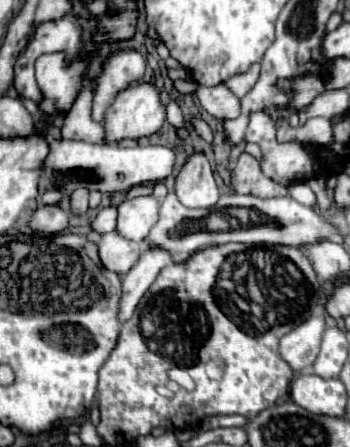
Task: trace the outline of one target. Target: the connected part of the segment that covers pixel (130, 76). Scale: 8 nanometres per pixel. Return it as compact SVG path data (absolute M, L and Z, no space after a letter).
M136 50L110 54L98 78L98 90L94 94L94 108L92 108L94 120L102 122L104 110L112 104L114 96L132 82L140 80L144 76L144 68L146 68L146 60Z

